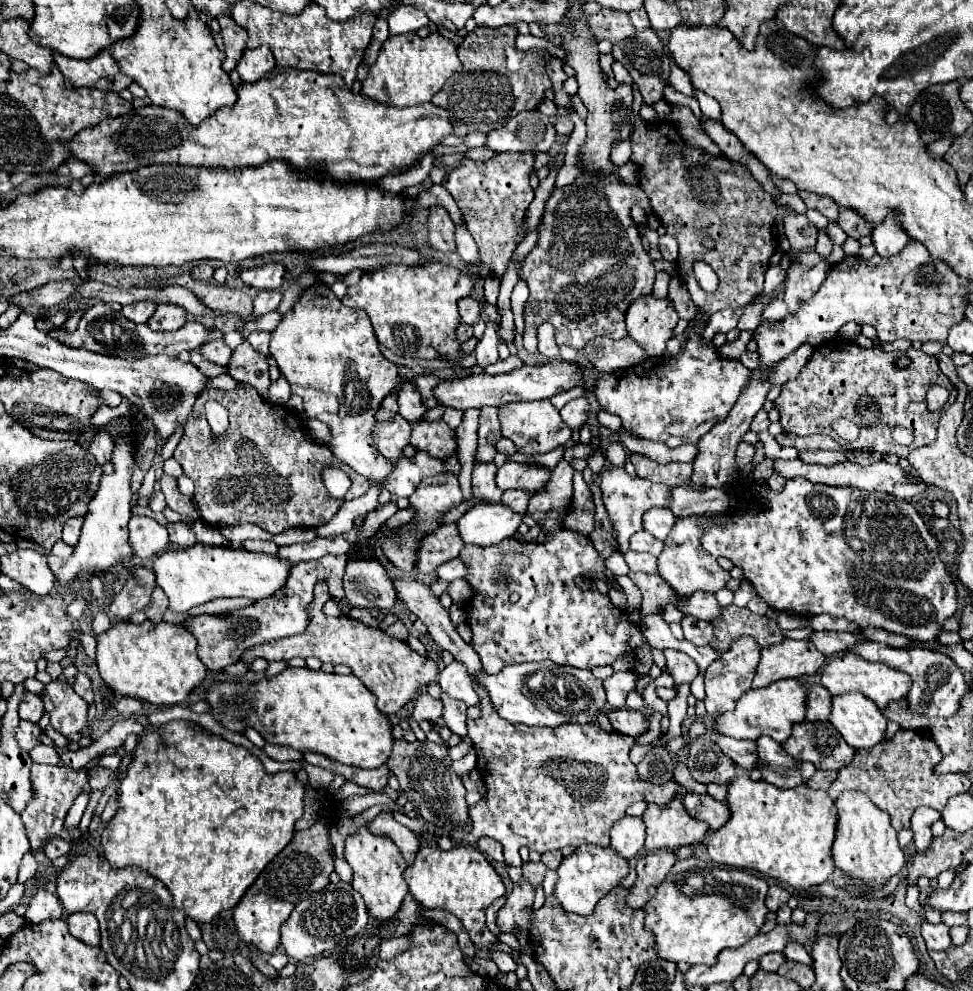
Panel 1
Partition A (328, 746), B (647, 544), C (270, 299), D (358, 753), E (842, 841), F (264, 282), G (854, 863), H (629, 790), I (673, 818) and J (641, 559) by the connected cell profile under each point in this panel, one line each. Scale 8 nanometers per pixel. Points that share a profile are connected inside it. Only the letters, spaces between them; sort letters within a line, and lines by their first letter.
A D
B
C
E G
F
H
I
J

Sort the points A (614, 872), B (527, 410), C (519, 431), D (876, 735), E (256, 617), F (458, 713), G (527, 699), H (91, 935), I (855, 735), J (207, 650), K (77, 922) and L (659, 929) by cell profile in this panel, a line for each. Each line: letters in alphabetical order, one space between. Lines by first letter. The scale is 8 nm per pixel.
A
B C
D I
E J
F
G
H K
L

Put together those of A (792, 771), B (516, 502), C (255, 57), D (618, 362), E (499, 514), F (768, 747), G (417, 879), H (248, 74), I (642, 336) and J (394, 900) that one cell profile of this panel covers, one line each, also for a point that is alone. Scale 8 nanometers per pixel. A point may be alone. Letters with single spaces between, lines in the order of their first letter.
A F
B
C H
D
E
G
I
J

